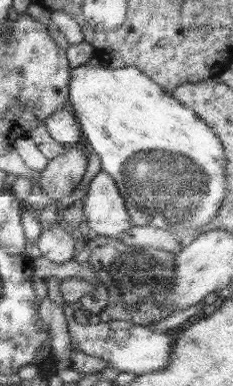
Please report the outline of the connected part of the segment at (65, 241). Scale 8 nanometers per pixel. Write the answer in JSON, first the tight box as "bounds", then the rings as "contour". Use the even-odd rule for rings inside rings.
{"bounds":[38,223,76,263],"contour":[[[55,223],[48,229],[43,228],[38,245],[43,257],[53,263],[67,263],[76,258],[75,243],[68,227]]]}

